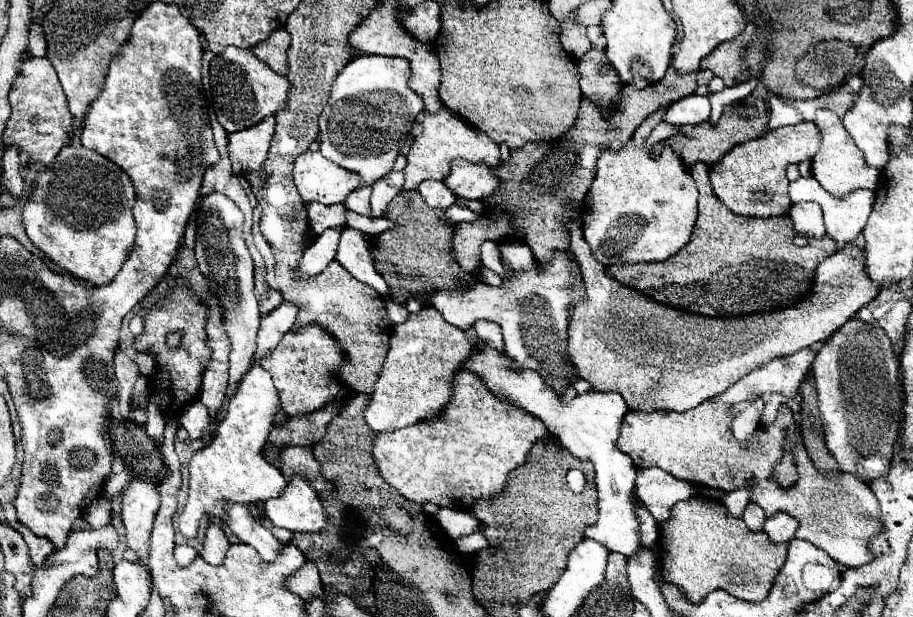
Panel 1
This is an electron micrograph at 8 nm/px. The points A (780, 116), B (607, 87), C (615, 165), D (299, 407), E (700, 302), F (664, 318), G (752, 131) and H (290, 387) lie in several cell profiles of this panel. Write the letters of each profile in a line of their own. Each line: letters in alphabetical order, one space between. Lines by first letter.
A
B
C
D H
E
F
G

